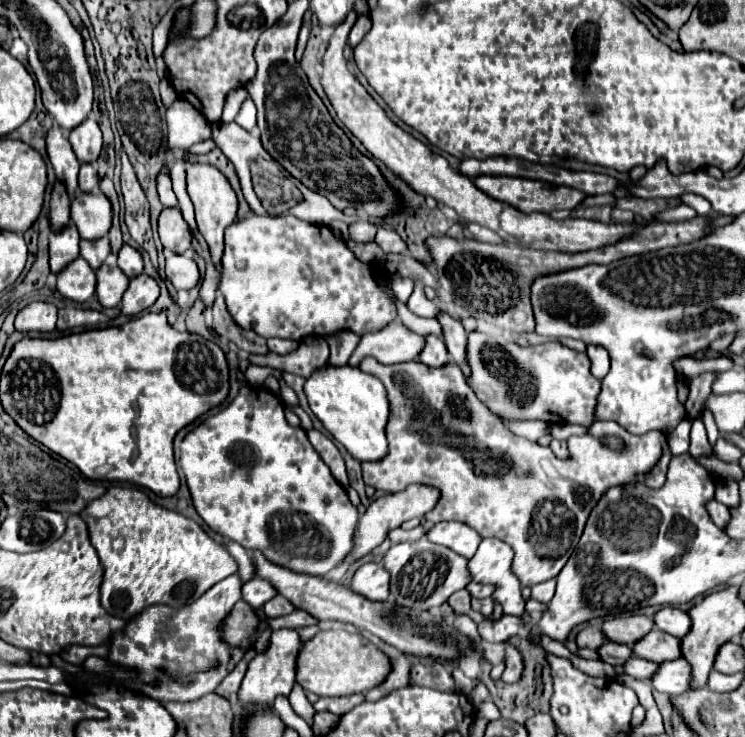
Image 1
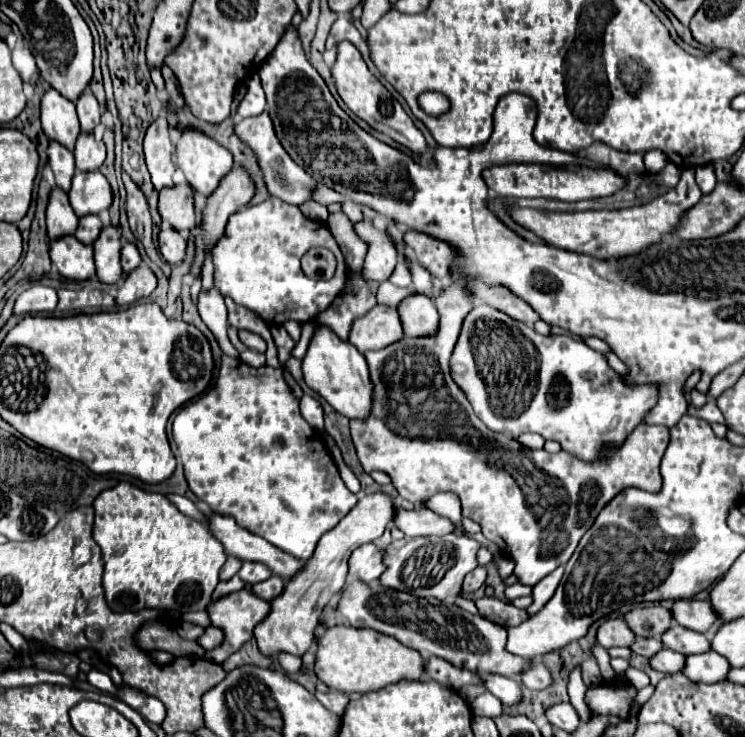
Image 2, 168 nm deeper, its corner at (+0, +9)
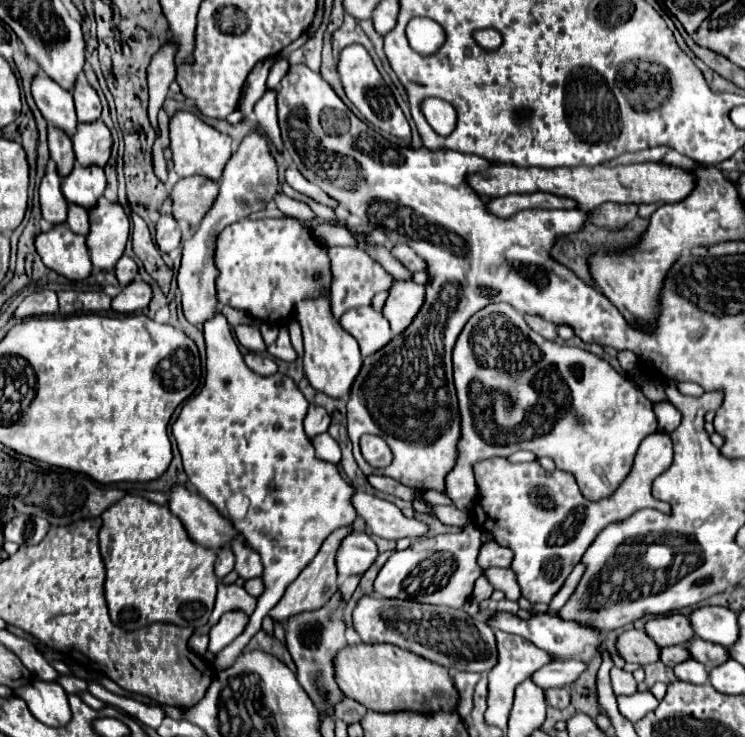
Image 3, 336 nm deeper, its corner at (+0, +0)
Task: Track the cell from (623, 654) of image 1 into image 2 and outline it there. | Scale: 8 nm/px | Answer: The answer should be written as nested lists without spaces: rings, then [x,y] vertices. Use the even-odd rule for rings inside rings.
[[[637,637],[633,641],[633,647],[629,647],[633,653],[637,655],[643,655],[643,657],[649,657],[649,655],[655,655],[659,649],[663,649],[663,643],[659,639],[645,639],[645,637]]]

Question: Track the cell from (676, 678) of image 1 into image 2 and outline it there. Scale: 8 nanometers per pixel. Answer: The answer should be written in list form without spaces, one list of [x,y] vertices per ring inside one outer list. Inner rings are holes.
[[[713,649],[699,655],[687,655],[681,673],[695,683],[717,683],[727,677],[729,663],[725,657],[717,655]]]

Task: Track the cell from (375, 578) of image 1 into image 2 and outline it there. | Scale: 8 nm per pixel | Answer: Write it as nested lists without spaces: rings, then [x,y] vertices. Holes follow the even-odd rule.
[[[373,543],[363,545],[353,551],[353,555],[349,559],[349,575],[351,577],[361,579],[363,583],[371,583],[371,581],[379,579],[383,575],[383,571],[385,571],[383,555]]]

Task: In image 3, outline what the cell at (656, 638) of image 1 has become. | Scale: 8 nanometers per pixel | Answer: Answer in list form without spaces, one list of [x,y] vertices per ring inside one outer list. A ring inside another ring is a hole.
[[[693,638],[689,644],[685,644],[685,648],[691,652],[691,658],[703,662],[709,670],[719,664],[725,664],[725,660],[729,660],[729,648],[701,640],[701,638]]]

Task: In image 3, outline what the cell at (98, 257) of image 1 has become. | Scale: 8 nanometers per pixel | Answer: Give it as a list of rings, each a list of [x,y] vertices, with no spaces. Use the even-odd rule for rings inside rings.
[[[69,204],[69,212],[67,212],[67,226],[75,232],[75,234],[87,234],[89,232],[89,220],[87,220],[87,210],[81,208],[79,204]]]

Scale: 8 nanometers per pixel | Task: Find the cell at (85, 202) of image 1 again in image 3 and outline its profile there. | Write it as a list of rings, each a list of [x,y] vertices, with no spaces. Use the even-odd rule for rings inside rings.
[[[75,164],[73,172],[69,172],[69,176],[61,178],[61,192],[65,196],[67,202],[75,202],[79,206],[83,206],[85,210],[89,210],[91,206],[97,204],[97,198],[103,196],[107,182],[105,182],[105,174],[103,168],[81,168],[79,164]]]

